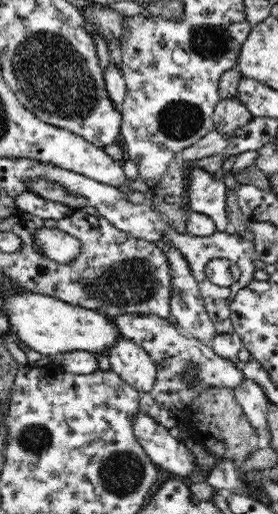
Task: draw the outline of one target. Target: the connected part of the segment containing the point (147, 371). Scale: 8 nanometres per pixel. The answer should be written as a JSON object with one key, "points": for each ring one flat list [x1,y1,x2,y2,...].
{"points":[[122,337,107,352,111,371,141,394,152,391,157,376,156,365,138,343]]}

